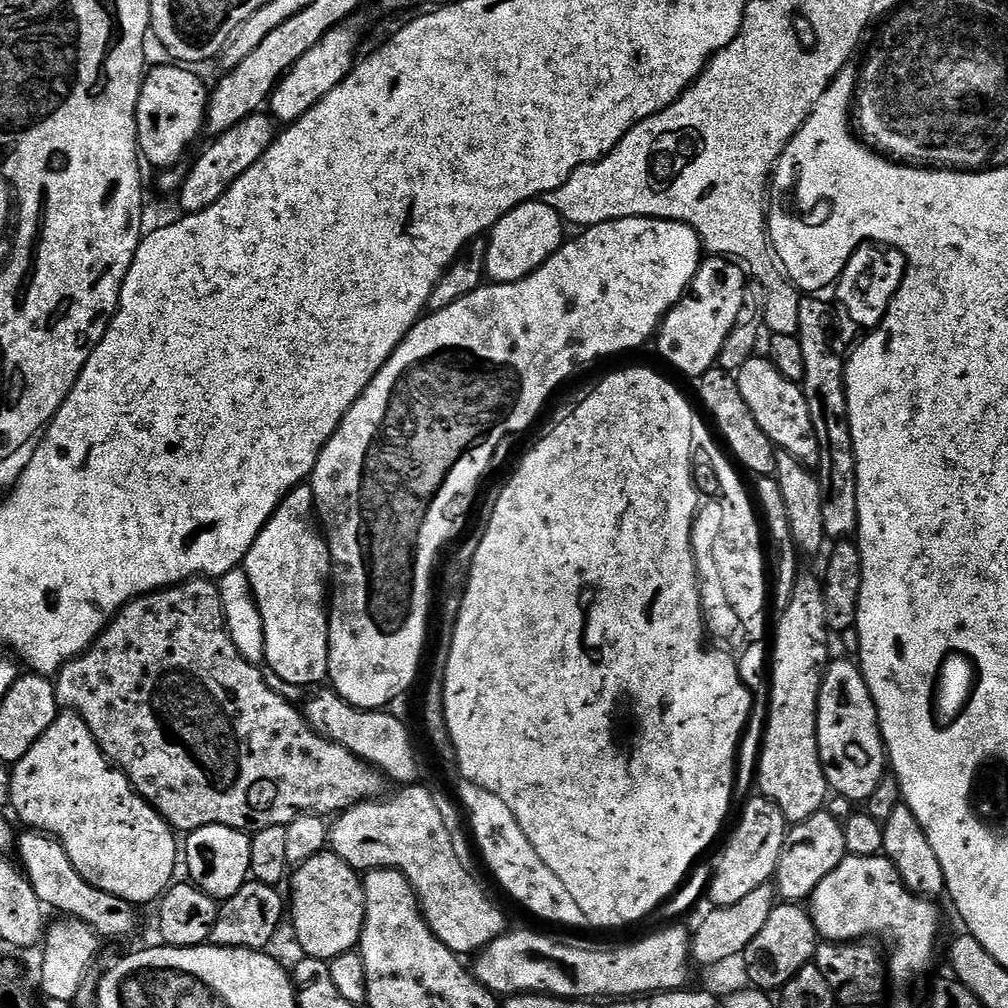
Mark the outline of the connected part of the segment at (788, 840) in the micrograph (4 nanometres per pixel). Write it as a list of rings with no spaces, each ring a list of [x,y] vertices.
[[[828,810],[815,812],[800,824],[791,825],[784,837],[774,877],[774,887],[779,899],[784,902],[807,901],[818,882],[822,882],[822,878],[826,878],[830,870],[837,868],[847,855],[843,823],[839,819],[836,821]]]

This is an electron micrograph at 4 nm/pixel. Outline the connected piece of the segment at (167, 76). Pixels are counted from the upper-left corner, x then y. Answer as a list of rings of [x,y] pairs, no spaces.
[[[167,62],[168,64],[160,64],[157,68],[149,67],[147,69],[144,81],[142,82],[142,90],[138,94],[138,106],[136,107],[136,143],[138,145],[138,151],[145,161],[148,160],[150,163],[156,167],[156,170],[167,170],[173,166],[179,165],[181,163],[180,159],[188,152],[188,147],[199,138],[200,132],[202,136],[202,131],[206,126],[206,119],[208,116],[208,98],[210,95],[209,85],[204,85],[198,77],[195,76],[195,71],[189,70],[184,66],[177,66],[175,63]]]

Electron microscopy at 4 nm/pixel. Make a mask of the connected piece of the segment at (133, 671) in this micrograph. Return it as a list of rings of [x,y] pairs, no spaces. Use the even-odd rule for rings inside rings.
[[[208,578],[187,580],[185,584],[176,584],[172,588],[165,588],[147,596],[137,596],[135,600],[131,600],[121,612],[113,616],[104,633],[88,647],[88,651],[68,661],[56,673],[54,683],[57,705],[61,709],[75,712],[82,718],[82,722],[86,722],[86,726],[90,726],[90,734],[94,734],[104,757],[123,772],[124,777],[132,784],[132,789],[147,804],[154,806],[160,817],[180,834],[215,824],[251,833],[266,826],[287,826],[294,822],[294,818],[309,814],[328,818],[361,804],[364,800],[376,800],[383,793],[380,791],[383,790],[384,784],[386,785],[385,777],[372,765],[350,754],[350,750],[319,736],[308,725],[303,711],[297,705],[278,698],[278,694],[274,694],[270,686],[266,686],[264,672],[257,665],[246,662],[242,654],[238,654],[238,646],[232,644],[228,628],[224,625],[220,589]]]

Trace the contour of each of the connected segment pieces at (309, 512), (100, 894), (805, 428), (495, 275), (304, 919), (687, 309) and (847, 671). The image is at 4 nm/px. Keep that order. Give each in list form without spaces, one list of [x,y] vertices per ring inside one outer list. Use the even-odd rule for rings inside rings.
[[[301,486],[289,492],[264,523],[242,567],[250,578],[252,593],[262,614],[267,671],[291,684],[325,683],[328,680],[328,583],[332,575],[332,555],[318,527],[311,487]]]
[[[35,830],[21,831],[14,852],[20,855],[19,867],[28,877],[30,886],[34,886],[34,894],[38,894],[45,909],[57,908],[60,911],[57,913],[65,917],[86,922],[86,926],[93,928],[105,941],[124,940],[135,934],[137,905],[90,886],[90,882],[86,882],[82,874],[74,870],[74,862],[70,862],[66,850],[53,836]]]
[[[760,354],[752,356],[750,362],[746,362],[746,366],[739,368],[734,375],[738,390],[742,390],[742,402],[750,406],[750,414],[754,414],[754,422],[762,426],[762,434],[766,434],[766,438],[770,438],[779,451],[815,469],[820,463],[820,447],[814,422],[810,418],[810,406],[806,406],[803,387],[782,378],[772,361]]]
[[[543,199],[528,200],[510,210],[487,233],[488,253],[484,271],[493,284],[513,284],[538,270],[566,243],[565,220]]]
[[[325,850],[302,862],[291,873],[290,924],[305,957],[333,960],[338,954],[353,951],[364,929],[364,882],[361,873],[351,868],[335,852]]]
[[[708,258],[701,263],[686,295],[665,314],[654,337],[654,345],[670,367],[693,378],[705,376],[717,367],[722,342],[730,338],[730,330],[742,320],[744,276],[746,280],[745,269],[727,258]]]
[[[833,659],[824,670],[824,681],[820,687],[818,698],[818,714],[816,715],[816,737],[818,738],[818,754],[824,777],[828,780],[829,789],[848,800],[867,802],[870,794],[874,794],[874,786],[886,775],[886,753],[884,740],[880,736],[880,723],[874,706],[874,698],[870,698],[870,690],[866,686],[864,676],[859,667],[848,660]]]

